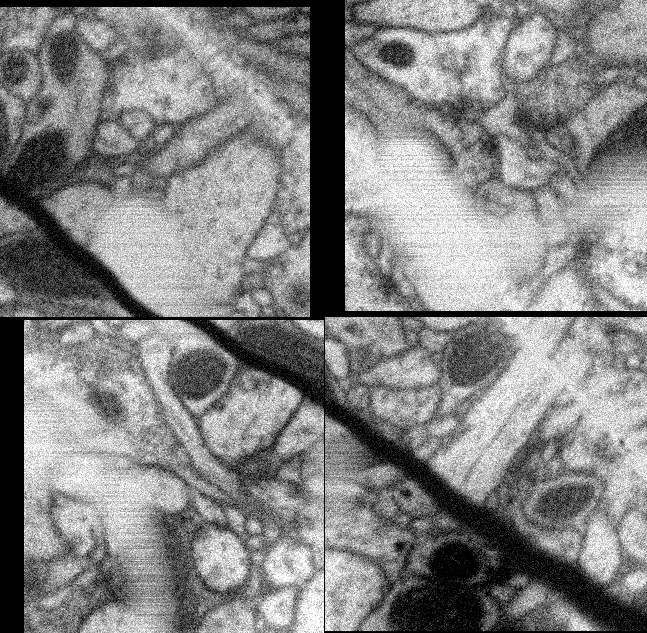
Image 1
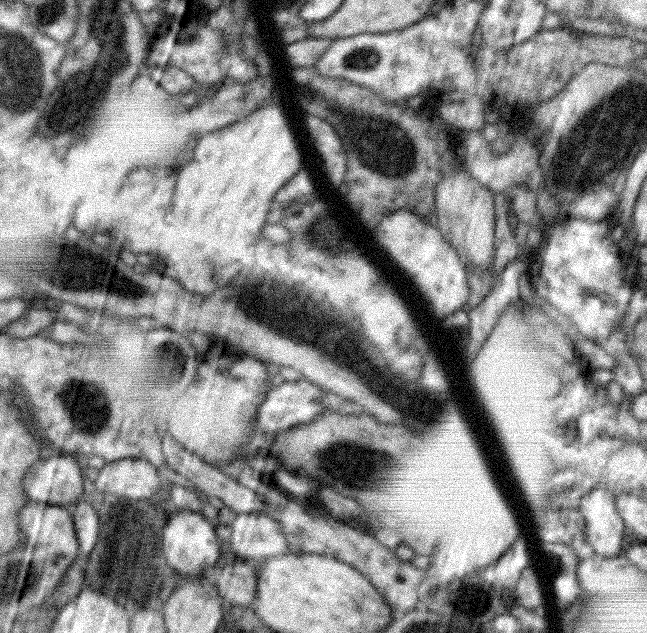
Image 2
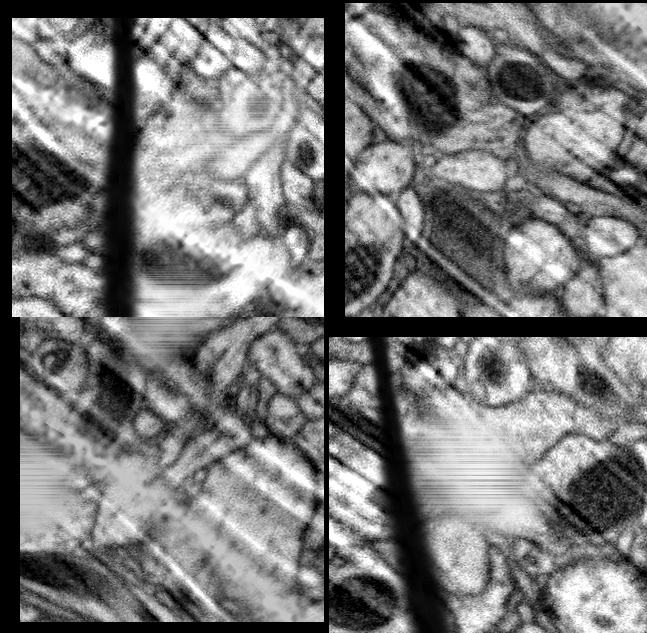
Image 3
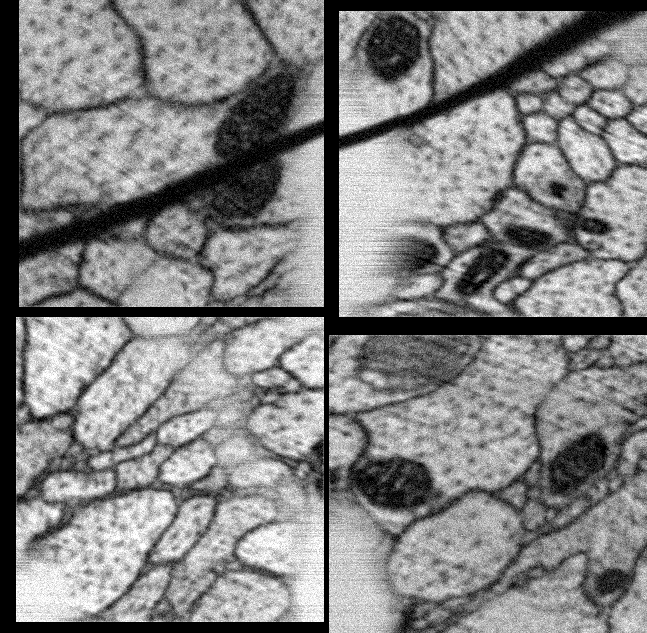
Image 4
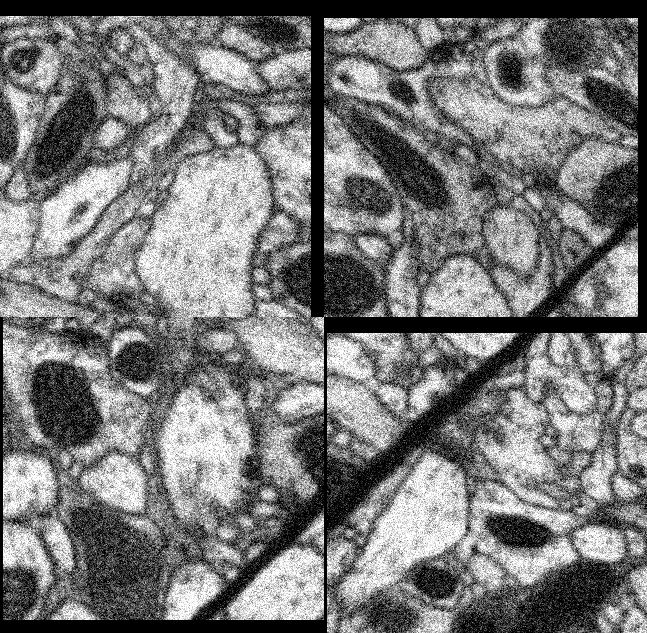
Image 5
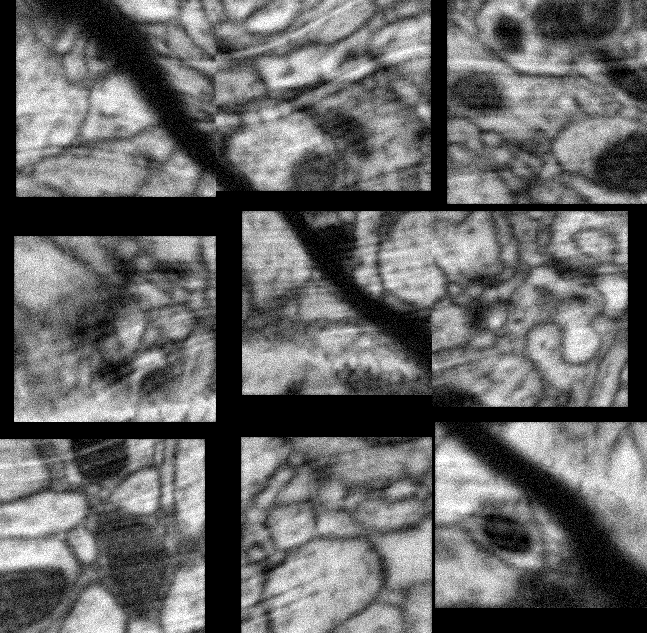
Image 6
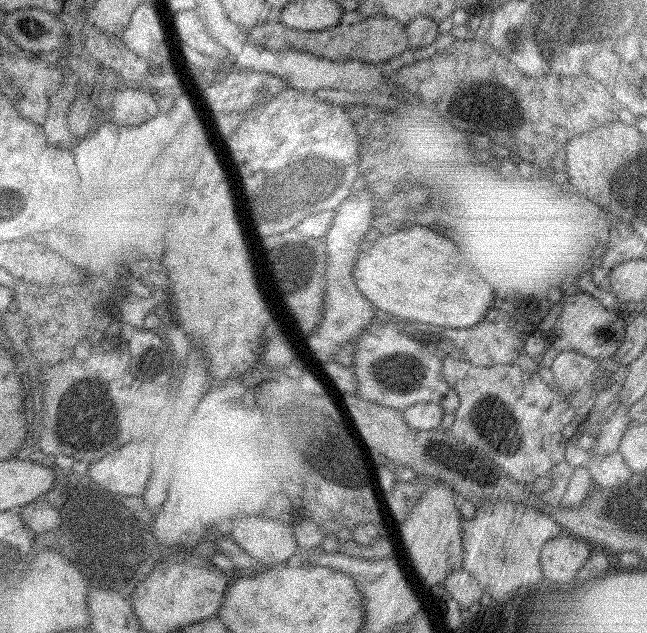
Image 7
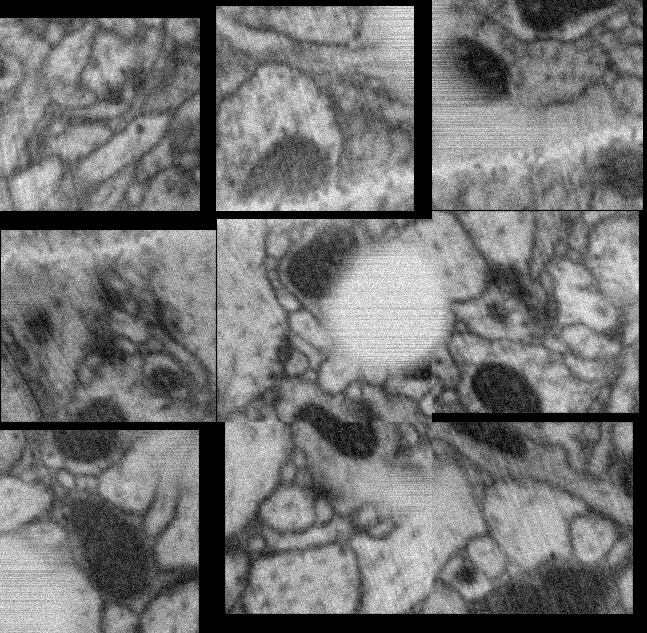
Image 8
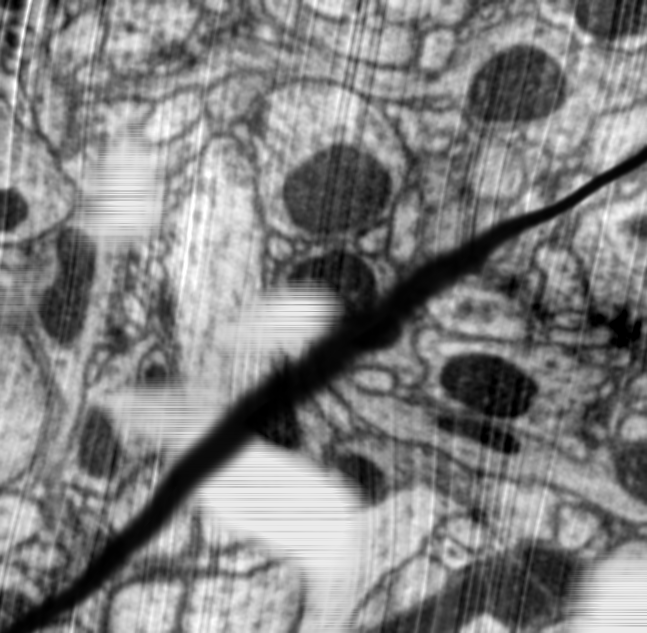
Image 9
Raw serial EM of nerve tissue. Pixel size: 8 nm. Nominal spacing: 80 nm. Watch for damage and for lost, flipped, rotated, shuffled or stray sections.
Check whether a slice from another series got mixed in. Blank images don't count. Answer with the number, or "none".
4

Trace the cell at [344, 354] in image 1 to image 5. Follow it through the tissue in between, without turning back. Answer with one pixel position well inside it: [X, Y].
[341, 356]

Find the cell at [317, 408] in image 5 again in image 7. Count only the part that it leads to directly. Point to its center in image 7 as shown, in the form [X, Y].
[348, 312]

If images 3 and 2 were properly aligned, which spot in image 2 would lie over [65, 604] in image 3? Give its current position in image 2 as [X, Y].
[50, 294]

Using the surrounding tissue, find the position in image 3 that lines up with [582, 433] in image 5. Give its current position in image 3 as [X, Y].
[257, 107]

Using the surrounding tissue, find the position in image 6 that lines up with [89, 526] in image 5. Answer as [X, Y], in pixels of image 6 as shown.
[113, 529]

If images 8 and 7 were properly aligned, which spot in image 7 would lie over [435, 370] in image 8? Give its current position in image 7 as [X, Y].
[432, 400]

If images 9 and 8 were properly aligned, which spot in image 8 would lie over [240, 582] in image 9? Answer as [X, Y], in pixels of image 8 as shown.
[299, 558]

